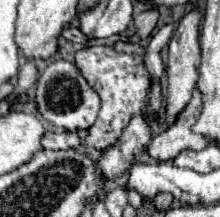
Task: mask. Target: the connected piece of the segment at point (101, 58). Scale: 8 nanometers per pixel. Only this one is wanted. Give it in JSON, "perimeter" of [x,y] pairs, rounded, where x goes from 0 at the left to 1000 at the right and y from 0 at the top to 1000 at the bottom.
{"perimeter":[[[427,203],[427,212],[355,230],[345,304],[464,461],[464,507],[427,581],[400,590],[391,654],[418,682],[482,691],[500,664],[518,664],[518,645],[536,645],[536,627],[555,618],[555,590],[573,590],[573,571],[591,562],[591,535],[609,535],[609,516],[636,516],[655,498],[664,424],[682,406],[682,341],[655,304],[645,258],[545,249],[518,221],[464,212],[464,203]]]}

